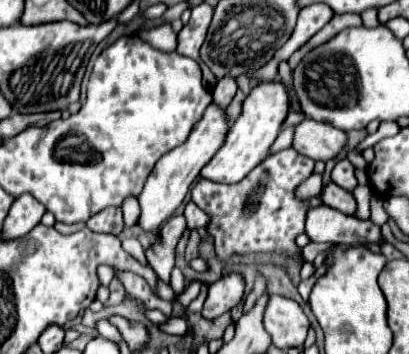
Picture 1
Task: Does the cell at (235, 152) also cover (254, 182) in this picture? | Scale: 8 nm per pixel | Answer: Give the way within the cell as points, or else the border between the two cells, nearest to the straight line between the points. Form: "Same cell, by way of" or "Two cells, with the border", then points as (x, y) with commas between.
Two cells, with the border (202, 179), (222, 184), (238, 183), (269, 155)

